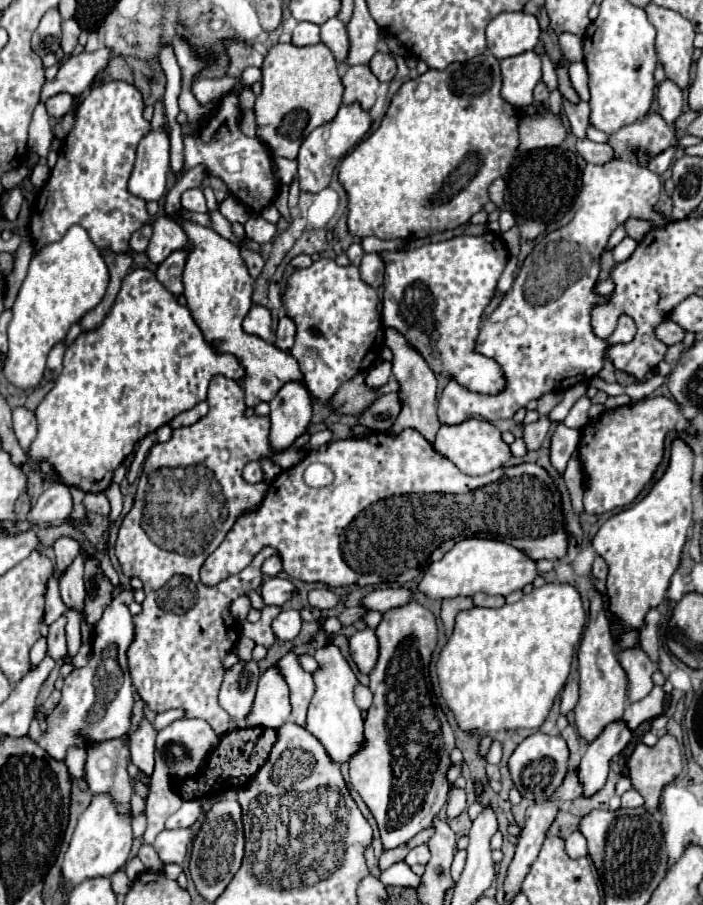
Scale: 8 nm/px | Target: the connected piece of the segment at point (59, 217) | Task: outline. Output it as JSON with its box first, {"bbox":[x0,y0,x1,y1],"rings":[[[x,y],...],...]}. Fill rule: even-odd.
{"bbox":[30,81,150,251],"rings":[[[108,81],[92,87],[84,95],[76,109],[74,125],[58,153],[58,163],[40,193],[40,209],[30,217],[34,249],[58,241],[66,229],[80,225],[100,251],[128,251],[130,235],[148,221],[146,201],[126,189],[136,159],[136,147],[150,131],[150,123],[142,117],[142,111],[142,93],[126,81]]]}

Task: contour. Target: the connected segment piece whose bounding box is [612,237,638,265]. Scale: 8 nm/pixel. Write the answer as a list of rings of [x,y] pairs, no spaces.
[[[626,237],[614,251],[612,251],[612,255],[614,255],[614,263],[618,265],[618,263],[624,263],[632,253],[634,253],[634,249],[636,249],[636,241],[634,239],[630,239],[630,237]]]

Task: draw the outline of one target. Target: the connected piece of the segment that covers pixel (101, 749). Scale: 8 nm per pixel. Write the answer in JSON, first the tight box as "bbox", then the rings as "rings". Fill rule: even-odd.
{"bbox":[86,737,132,817],"rings":[[[124,737],[90,745],[86,761],[86,779],[92,795],[108,793],[114,801],[116,813],[132,817],[132,787],[128,783],[126,771],[128,753],[130,751]]]}

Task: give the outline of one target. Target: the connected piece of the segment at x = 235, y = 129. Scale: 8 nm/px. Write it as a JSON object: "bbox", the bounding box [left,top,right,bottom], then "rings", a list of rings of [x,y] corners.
{"bbox":[182,93,278,213],"rings":[[[228,93],[216,107],[216,113],[210,117],[206,127],[200,131],[200,135],[182,135],[184,143],[182,173],[192,169],[192,163],[206,165],[208,173],[220,177],[236,199],[240,199],[252,213],[260,213],[276,199],[278,181],[274,177],[274,161],[266,151],[266,147],[256,137],[246,137],[240,131],[238,115],[240,115],[238,97],[234,93]]]}

